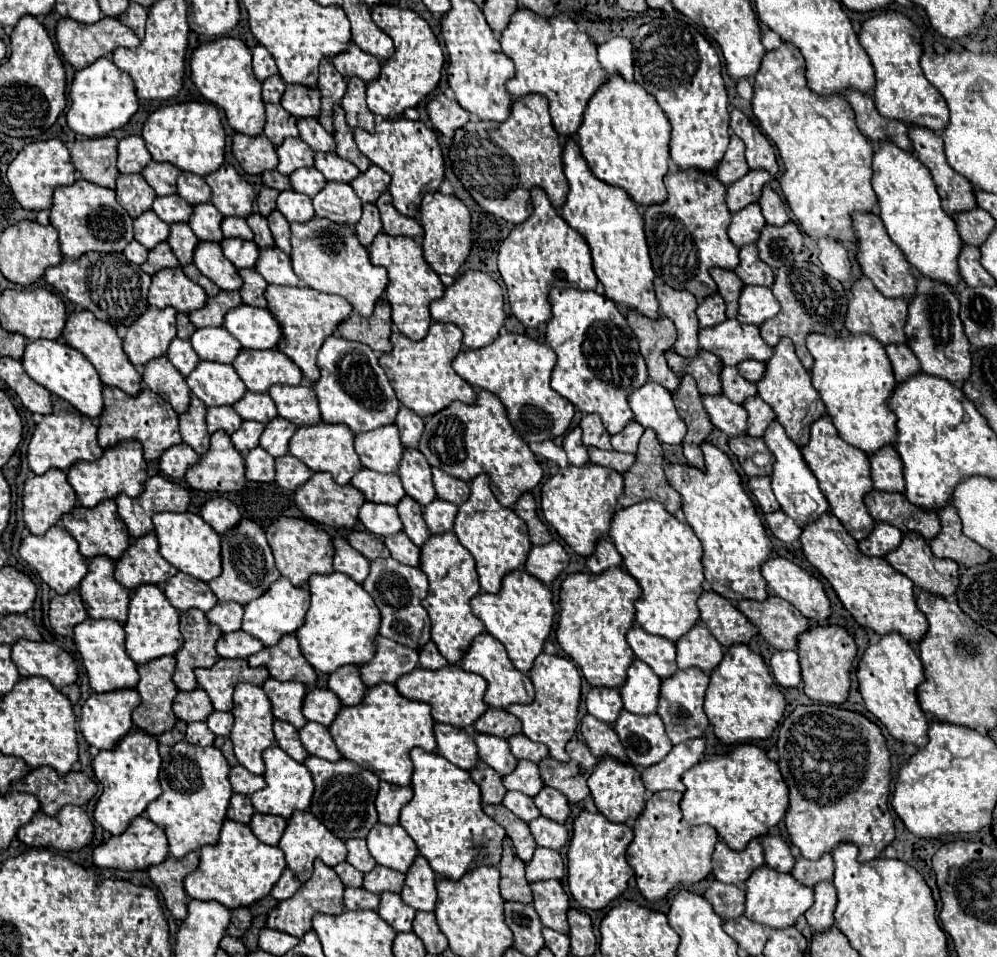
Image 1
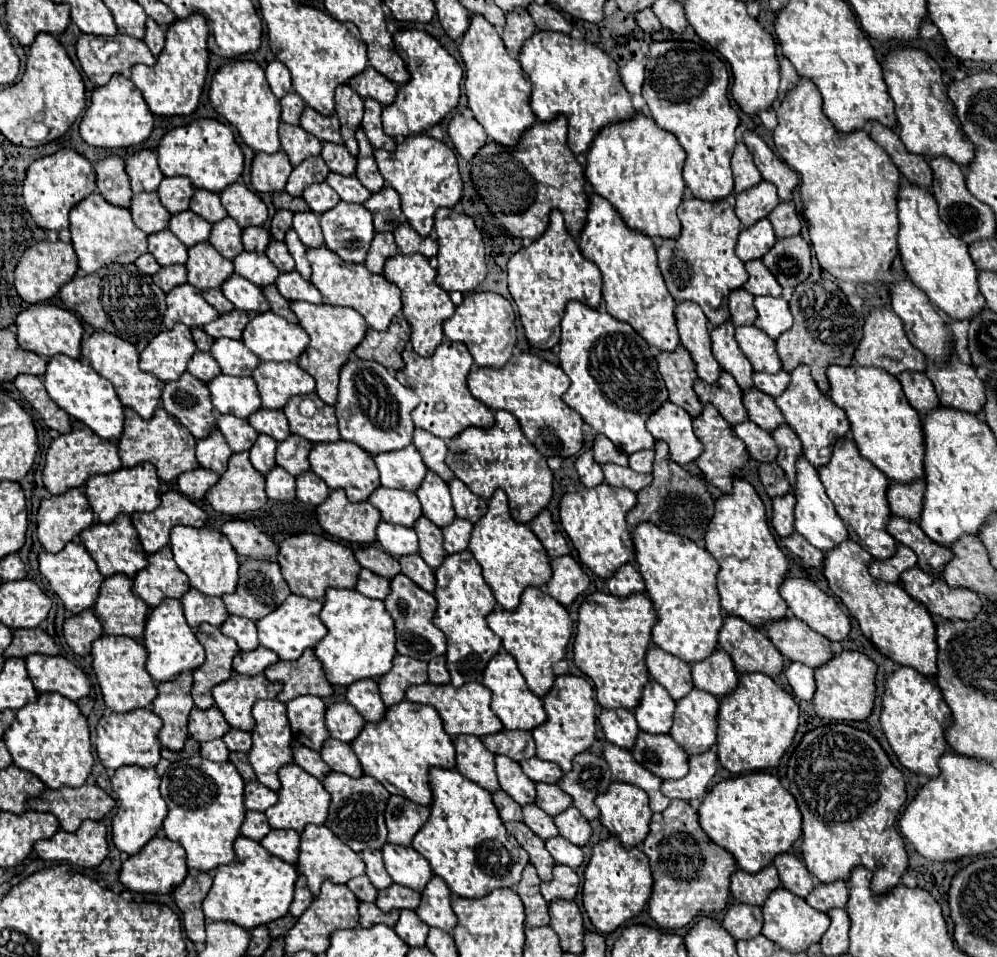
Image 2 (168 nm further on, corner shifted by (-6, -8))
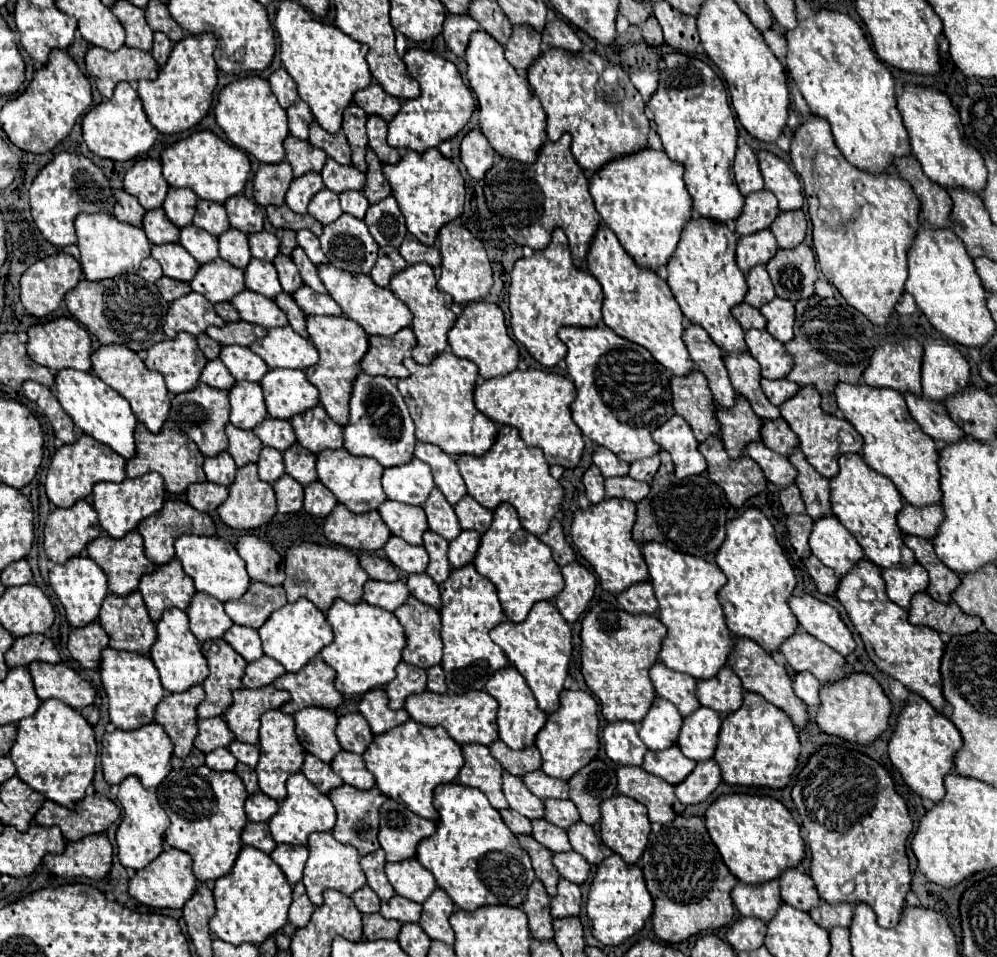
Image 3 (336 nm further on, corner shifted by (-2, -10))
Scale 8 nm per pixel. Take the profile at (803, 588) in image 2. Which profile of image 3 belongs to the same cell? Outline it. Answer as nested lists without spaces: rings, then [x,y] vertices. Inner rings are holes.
[[[792,594],[788,598],[788,606],[798,618],[798,624],[808,634],[816,636],[818,640],[822,640],[842,656],[850,654],[856,648],[850,630],[846,628],[834,606],[814,598],[812,594],[802,594],[802,596]]]

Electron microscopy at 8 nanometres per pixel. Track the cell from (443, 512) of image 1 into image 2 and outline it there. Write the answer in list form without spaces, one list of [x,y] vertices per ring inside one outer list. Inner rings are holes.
[[[456,518],[450,526],[446,526],[444,532],[444,550],[446,554],[456,554],[456,552],[464,552],[468,548],[468,538],[472,534],[472,522]]]

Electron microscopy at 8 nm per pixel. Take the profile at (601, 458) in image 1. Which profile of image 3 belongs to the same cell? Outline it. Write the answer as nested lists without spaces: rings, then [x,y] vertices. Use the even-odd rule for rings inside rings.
[[[630,476],[606,478],[604,488],[606,488],[608,498],[626,498],[626,500],[632,500],[632,502],[640,502],[650,492],[648,482],[638,482]]]

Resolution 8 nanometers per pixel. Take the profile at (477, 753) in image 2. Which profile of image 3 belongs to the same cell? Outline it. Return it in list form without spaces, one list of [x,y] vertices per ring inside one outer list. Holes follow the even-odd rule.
[[[464,744],[462,756],[464,766],[458,774],[458,782],[482,790],[496,810],[508,808],[508,802],[502,794],[502,766],[496,758],[492,758],[488,746]]]

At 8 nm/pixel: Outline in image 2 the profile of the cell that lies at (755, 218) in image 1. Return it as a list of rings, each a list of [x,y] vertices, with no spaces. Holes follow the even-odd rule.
[[[764,218],[740,232],[740,238],[736,244],[736,256],[740,256],[742,262],[762,258],[774,246],[774,242],[776,242],[776,236],[774,236],[772,224],[770,220]]]

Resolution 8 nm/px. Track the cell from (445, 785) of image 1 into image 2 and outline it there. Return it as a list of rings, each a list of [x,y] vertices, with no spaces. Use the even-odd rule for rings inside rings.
[[[430,770],[430,786],[434,800],[430,818],[414,836],[412,848],[420,852],[440,876],[452,894],[462,898],[480,898],[496,888],[516,888],[524,866],[530,862],[528,852],[506,832],[492,796],[482,786],[458,774],[458,770]]]

